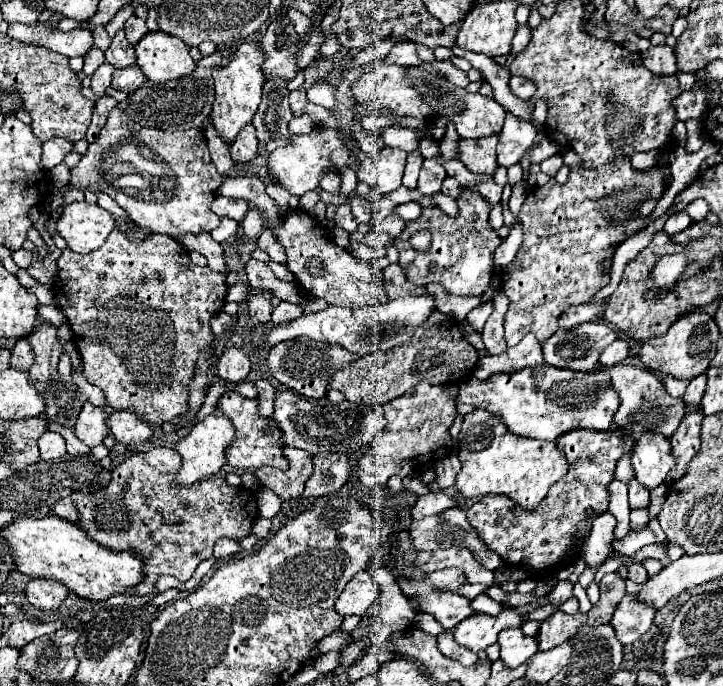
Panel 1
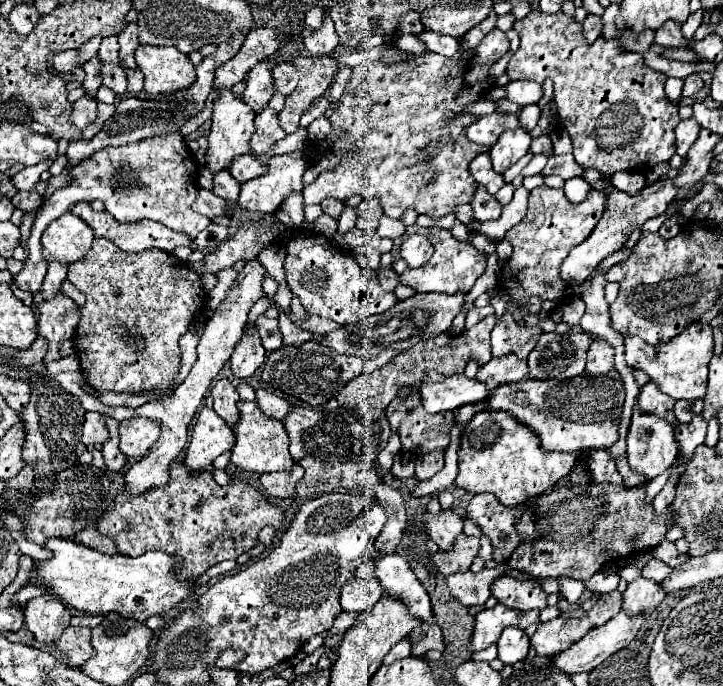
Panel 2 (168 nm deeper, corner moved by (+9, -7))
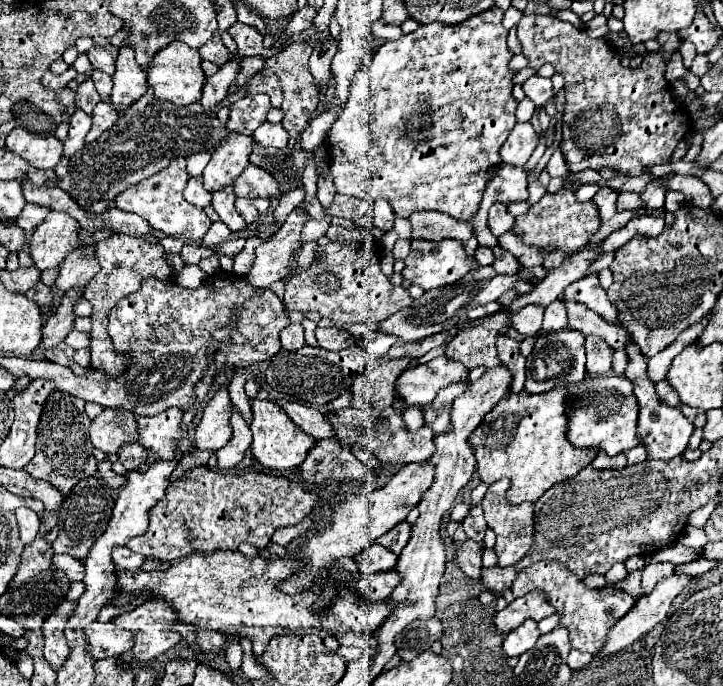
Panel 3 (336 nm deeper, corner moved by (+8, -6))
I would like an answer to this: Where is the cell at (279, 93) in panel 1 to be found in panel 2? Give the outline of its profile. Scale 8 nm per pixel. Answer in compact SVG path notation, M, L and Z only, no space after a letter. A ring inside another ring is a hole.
M268 107L260 115L256 115L254 123L256 123L256 133L252 137L252 151L258 155L272 151L272 147L286 137L286 133L278 123L278 115Z

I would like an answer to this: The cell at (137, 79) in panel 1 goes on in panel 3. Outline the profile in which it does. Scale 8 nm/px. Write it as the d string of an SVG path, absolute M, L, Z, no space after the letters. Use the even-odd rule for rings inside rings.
M93 46L89 52L87 52L87 56L89 56L89 60L91 60L91 64L93 64L93 68L95 70L101 70L101 72L105 72L105 74L109 74L109 76L113 76L115 74L115 58L117 58L117 48L115 46Z

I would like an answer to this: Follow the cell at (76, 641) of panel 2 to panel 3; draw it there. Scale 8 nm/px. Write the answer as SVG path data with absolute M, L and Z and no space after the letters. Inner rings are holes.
M91 622L85 630L85 652L89 652L95 660L101 658L117 658L133 646L133 634L129 630L121 630L115 624Z

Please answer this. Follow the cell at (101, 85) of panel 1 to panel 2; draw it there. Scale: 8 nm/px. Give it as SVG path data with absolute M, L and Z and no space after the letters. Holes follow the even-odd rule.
M82 97L72 105L72 115L70 115L72 123L76 125L76 129L84 129L88 127L94 119L96 119L96 101L92 101L90 97Z

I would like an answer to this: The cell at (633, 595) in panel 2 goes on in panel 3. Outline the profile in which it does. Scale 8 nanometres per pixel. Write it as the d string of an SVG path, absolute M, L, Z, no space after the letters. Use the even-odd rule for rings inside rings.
M661 562L661 564L647 564L641 570L641 586L643 586L643 594L649 594L657 582L661 582L663 578L669 578L673 574L673 564L669 562Z

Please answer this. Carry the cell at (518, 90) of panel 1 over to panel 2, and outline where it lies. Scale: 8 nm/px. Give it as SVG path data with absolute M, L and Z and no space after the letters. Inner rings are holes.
M510 81L506 85L506 99L518 105L532 105L542 99L542 83L536 81Z

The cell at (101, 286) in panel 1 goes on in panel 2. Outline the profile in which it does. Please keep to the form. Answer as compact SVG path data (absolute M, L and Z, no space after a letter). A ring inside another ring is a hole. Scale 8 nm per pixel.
M94 239L92 243L92 249L88 251L88 255L76 263L70 265L70 271L68 271L68 281L86 295L86 305L80 309L82 317L80 317L80 323L78 323L78 329L76 329L76 337L74 337L74 343L76 343L76 355L80 359L80 371L82 371L82 377L84 381L94 387L96 391L116 391L116 393L146 393L146 391L160 391L164 393L162 397L166 397L166 391L172 387L174 383L174 377L178 373L178 367L180 367L180 351L178 351L178 339L188 331L188 325L198 319L200 311L206 309L208 305L208 295L204 293L202 289L202 283L200 283L202 275L198 275L194 269L190 269L184 261L180 261L178 257L174 257L172 253L166 253L166 251L158 251L158 249L146 249L146 251L140 251L140 253L124 253L120 251L116 245L112 245L112 241L108 239Z

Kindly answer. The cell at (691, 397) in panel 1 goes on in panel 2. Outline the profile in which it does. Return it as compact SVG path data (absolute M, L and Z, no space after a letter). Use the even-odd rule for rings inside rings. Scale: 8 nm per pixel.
M676 401L674 405L674 415L678 419L678 423L688 423L692 417L702 413L702 401Z

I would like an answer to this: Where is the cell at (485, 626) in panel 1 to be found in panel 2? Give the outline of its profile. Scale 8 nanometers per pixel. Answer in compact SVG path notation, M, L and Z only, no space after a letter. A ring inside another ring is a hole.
M498 603L492 609L484 609L476 615L476 627L470 643L470 651L482 651L488 645L496 643L506 627L520 627L526 629L532 623L540 621L540 611L520 611L520 609L510 609L502 603Z

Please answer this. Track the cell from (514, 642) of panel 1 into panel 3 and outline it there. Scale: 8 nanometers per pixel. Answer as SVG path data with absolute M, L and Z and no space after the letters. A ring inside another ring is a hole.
M525 620L521 626L517 626L513 632L509 632L505 636L503 642L503 652L505 656L521 656L527 650L531 650L539 638L539 630L537 630L537 622L533 620Z

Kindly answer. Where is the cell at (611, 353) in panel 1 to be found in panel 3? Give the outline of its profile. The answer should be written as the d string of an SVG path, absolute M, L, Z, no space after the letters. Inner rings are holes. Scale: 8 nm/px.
M587 338L585 340L585 350L587 350L587 374L589 376L607 376L611 374L611 360L613 360L613 350L601 342L601 338Z

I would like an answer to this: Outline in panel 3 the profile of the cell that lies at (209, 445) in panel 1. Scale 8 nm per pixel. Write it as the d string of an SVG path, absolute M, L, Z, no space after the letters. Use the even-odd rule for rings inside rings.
M219 390L205 406L201 422L195 428L195 446L199 450L217 452L223 448L231 438L231 424L229 424L229 410L231 400L227 390Z

